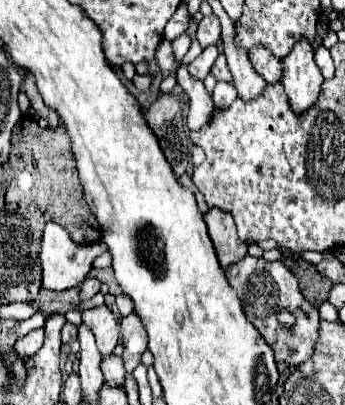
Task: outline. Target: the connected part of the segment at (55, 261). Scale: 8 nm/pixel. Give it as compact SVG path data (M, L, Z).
M48 221L42 233L40 241L40 265L42 265L42 287L52 289L52 291L64 291L70 287L80 285L88 271L92 269L94 257L106 251L106 245L102 241L92 243L92 245L78 245L70 239L70 235L54 221Z

